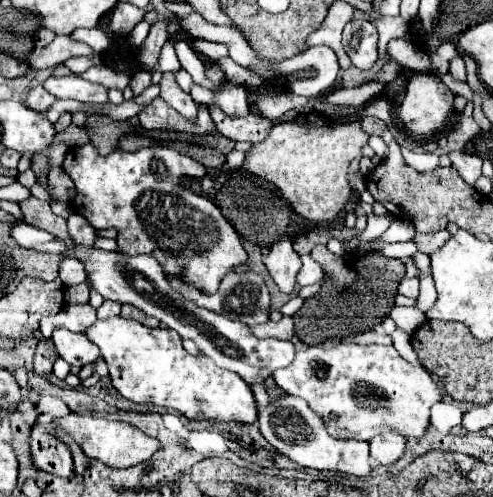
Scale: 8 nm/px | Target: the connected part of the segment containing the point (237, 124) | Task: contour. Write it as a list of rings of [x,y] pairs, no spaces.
[[[215,103],[209,105],[209,113],[211,113],[211,119],[215,121],[221,135],[225,135],[233,141],[247,141],[247,143],[253,143],[253,145],[263,141],[267,137],[269,129],[275,123],[291,121],[299,115],[297,111],[289,111],[289,113],[285,113],[283,117],[279,117],[275,121],[269,121],[269,119],[253,113],[246,117],[231,117],[231,115],[223,113]]]

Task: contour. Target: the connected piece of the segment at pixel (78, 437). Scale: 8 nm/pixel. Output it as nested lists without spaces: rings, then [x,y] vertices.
[[[69,413],[67,417],[57,421],[59,429],[65,431],[67,435],[73,437],[73,441],[83,449],[83,453],[91,459],[97,459],[109,467],[133,467],[137,463],[147,461],[161,445],[157,439],[145,435],[137,427],[129,423],[119,423],[119,421],[107,421],[103,417],[95,415],[77,415]]]

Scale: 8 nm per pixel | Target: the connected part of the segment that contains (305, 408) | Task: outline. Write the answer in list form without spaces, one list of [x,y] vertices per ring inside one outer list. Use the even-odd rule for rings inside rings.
[[[285,395],[267,407],[259,407],[259,429],[261,429],[261,435],[281,455],[289,457],[293,463],[301,467],[319,469],[319,471],[339,471],[339,473],[349,473],[357,477],[365,477],[371,473],[369,443],[331,437],[327,433],[323,419],[315,411],[311,411],[311,407],[303,399]]]

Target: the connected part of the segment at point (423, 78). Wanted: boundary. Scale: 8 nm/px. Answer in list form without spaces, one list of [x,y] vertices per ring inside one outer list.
[[[417,73],[409,81],[407,95],[399,107],[399,117],[413,135],[433,135],[455,111],[453,97],[455,95],[439,77]]]

